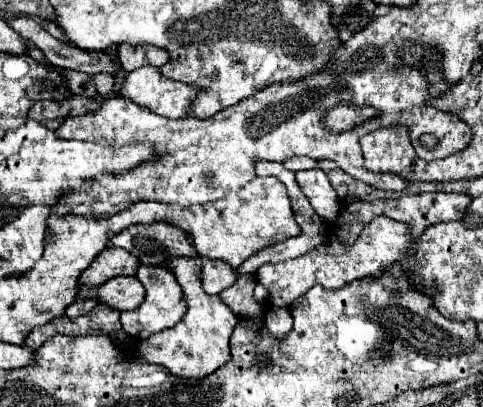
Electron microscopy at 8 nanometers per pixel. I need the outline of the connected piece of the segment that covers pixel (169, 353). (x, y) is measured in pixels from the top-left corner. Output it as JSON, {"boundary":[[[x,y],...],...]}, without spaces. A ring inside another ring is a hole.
{"boundary":[[[177,258],[173,262],[171,270],[183,288],[185,302],[187,302],[187,314],[183,316],[181,322],[177,322],[173,328],[167,328],[163,332],[157,332],[149,336],[147,340],[139,342],[137,350],[139,354],[149,362],[149,364],[159,364],[165,366],[171,374],[179,378],[203,378],[223,364],[229,362],[231,352],[229,352],[229,338],[239,322],[239,318],[231,312],[231,308],[219,298],[219,296],[209,296],[201,290],[201,258]]]}

